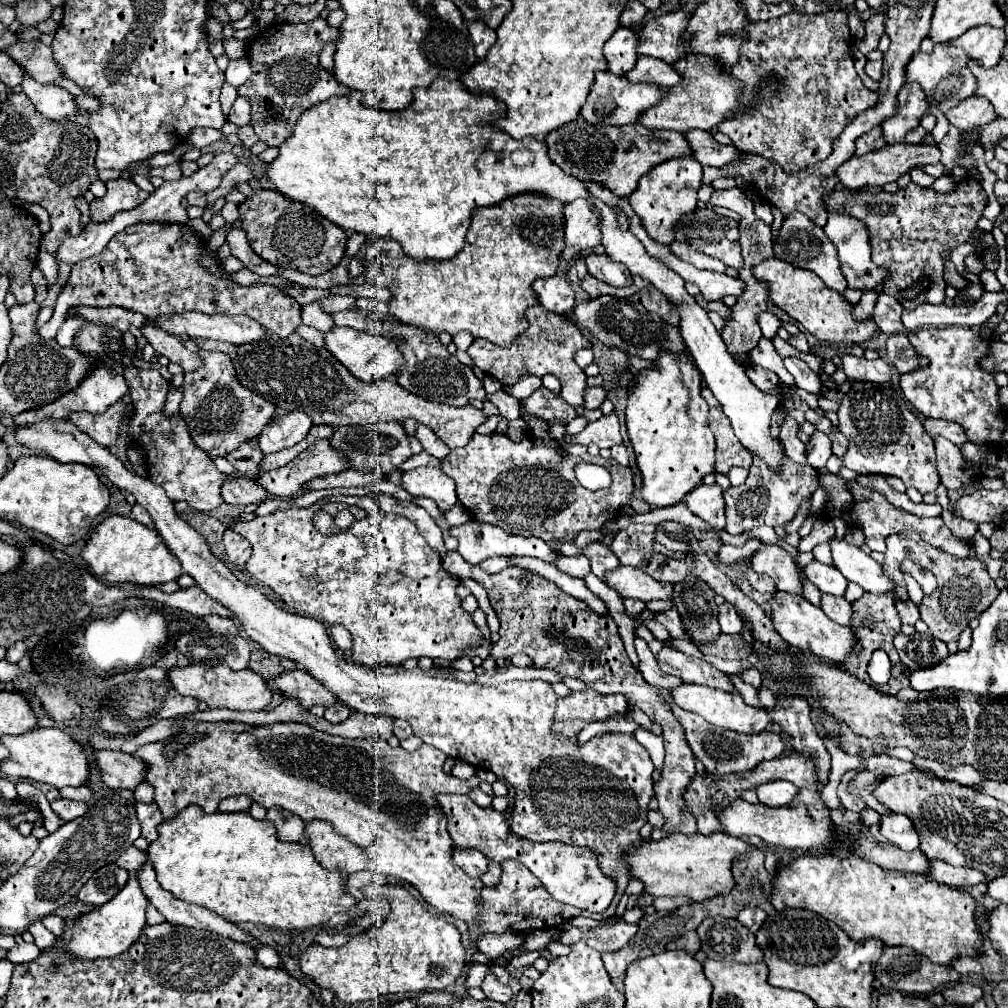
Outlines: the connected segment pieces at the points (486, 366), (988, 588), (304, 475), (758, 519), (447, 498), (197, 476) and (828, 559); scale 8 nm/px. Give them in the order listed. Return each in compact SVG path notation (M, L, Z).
M536 304L536 306L528 308L526 318L528 318L530 326L508 348L492 346L490 342L484 342L484 340L474 340L472 346L468 348L472 362L482 372L494 376L496 380L500 380L508 388L518 380L520 374L536 374L536 376L552 374L562 384L562 398L568 404L572 404L574 408L582 406L582 402L584 402L582 394L586 388L586 374L576 364L574 356L578 350L590 348L590 340L572 322L568 322L568 318L548 312L548 310L544 310L544 306Z
M902 532L902 534L892 534L886 538L886 560L884 560L884 570L888 574L888 578L892 578L892 582L896 582L896 590L906 590L906 584L902 580L902 570L900 564L904 560L912 560L922 568L928 568L936 580L938 580L938 588L930 594L924 596L922 604L920 604L920 618L928 624L930 632L934 634L934 638L942 640L942 642L956 642L960 632L970 624L970 620L978 618L982 614L982 610L986 610L992 600L996 600L996 596L1000 594L1000 590L996 588L996 582L992 580L992 576L986 570L986 564L976 560L976 558L962 558L956 560L950 554L944 554L936 548L932 548L930 544L926 544L916 532Z
M322 438L308 446L308 450L298 454L286 466L262 474L258 478L258 484L274 496L294 498L310 480L328 474L340 474L348 468L348 458L340 450L332 448L328 438Z
M784 456L784 464L780 466L780 470L774 472L764 460L754 458L746 482L724 490L726 532L740 534L740 532L746 532L746 530L760 526L760 524L768 524L774 528L784 526L788 520L794 518L800 504L812 498L816 488L818 488L816 470L808 470L808 468L804 470L800 466L792 466L792 464L788 464L788 460Z
M414 468L402 474L402 488L414 496L432 498L442 512L458 502L454 480L436 468Z
M128 366L128 386L132 394L132 402L136 408L136 414L130 422L130 432L134 434L132 440L136 444L142 444L146 450L146 468L148 478L162 486L170 500L186 500L190 508L196 510L214 510L222 504L220 496L220 484L228 474L218 472L212 460L208 460L208 454L192 442L192 436L188 432L186 422L182 416L166 418L162 414L162 406L166 402L168 394L168 382L160 376L158 370L140 370L134 366Z
M818 544L814 550L812 550L814 558L818 562L824 562L824 564L832 564L832 554L830 554L830 546L828 544Z

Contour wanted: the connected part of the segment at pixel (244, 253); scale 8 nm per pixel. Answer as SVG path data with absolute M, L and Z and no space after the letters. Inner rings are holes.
M232 228L232 230L228 232L226 240L228 240L228 246L230 246L230 250L232 250L232 256L236 256L250 272L254 272L254 274L258 274L258 276L274 276L274 274L280 272L278 266L274 266L274 264L258 258L258 254L250 248L250 242L248 242L244 230Z

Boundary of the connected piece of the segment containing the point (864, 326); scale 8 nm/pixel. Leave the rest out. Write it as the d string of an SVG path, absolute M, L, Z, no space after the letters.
M768 258L762 264L754 266L754 274L760 280L770 282L770 298L776 306L780 306L786 314L790 314L796 322L800 322L812 336L824 342L850 342L850 344L862 344L878 336L876 322L870 320L856 320L852 310L854 304L850 304L840 292L828 290L820 278L808 270L800 270L796 266L790 266L784 260Z

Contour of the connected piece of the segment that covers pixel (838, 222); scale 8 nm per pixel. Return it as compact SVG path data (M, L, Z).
M830 210L828 212L828 222L824 226L824 232L828 234L828 238L832 240L832 244L838 250L838 260L840 260L840 266L842 266L842 274L846 276L850 288L866 288L866 290L872 290L876 284L882 282L882 276L884 276L886 270L882 266L876 266L872 262L872 258L870 258L872 246L870 246L870 232L868 232L866 224L858 222L856 218L848 216L844 212Z

